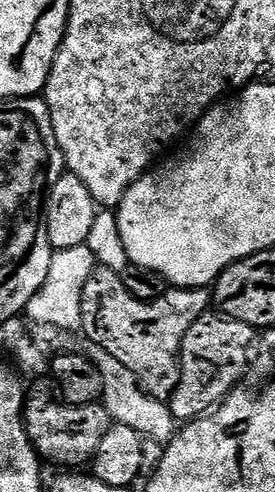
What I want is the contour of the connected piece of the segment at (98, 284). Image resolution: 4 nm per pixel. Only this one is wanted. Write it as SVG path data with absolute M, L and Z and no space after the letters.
M96 268L81 298L82 333L91 345L100 346L114 360L126 364L149 391L168 396L180 382L183 337L209 306L210 294L204 288L168 288L158 298L135 298L119 273Z

